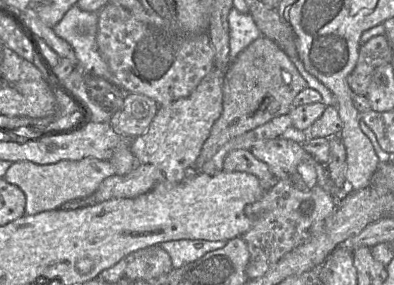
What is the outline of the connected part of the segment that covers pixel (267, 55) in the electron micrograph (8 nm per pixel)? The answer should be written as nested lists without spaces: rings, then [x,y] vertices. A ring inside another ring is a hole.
[[[266,36],[258,37],[226,70],[222,113],[213,124],[210,135],[192,168],[200,169],[230,139],[253,130],[275,117],[288,114],[294,98],[307,87],[307,82],[279,45]]]

